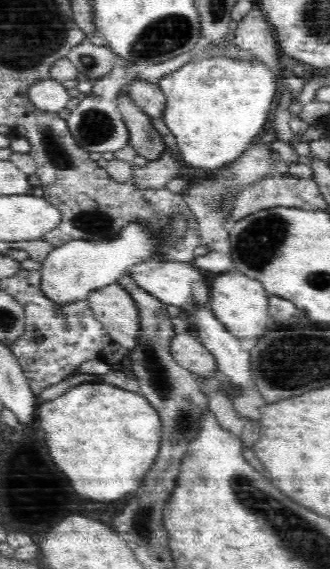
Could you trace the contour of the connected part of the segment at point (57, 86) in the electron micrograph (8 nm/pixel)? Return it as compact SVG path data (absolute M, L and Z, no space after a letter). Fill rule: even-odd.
M52 77L37 81L30 87L30 100L50 112L60 111L72 100L68 95L68 88L63 83Z

